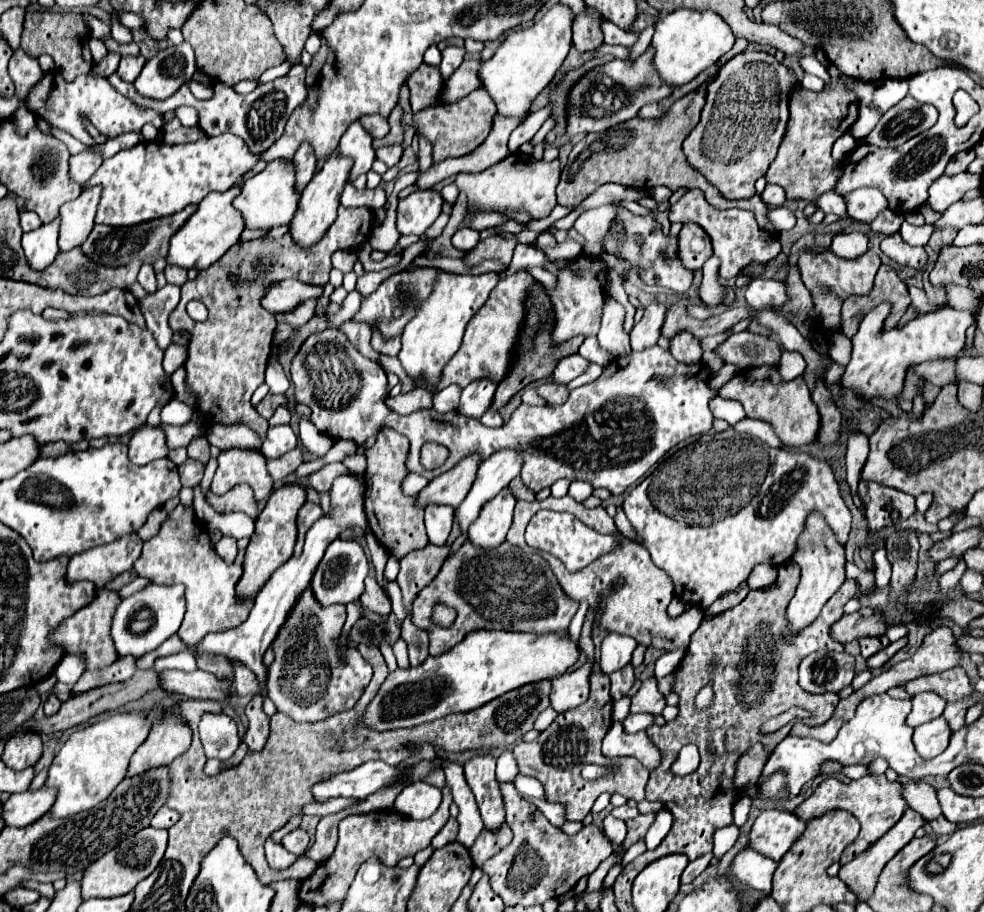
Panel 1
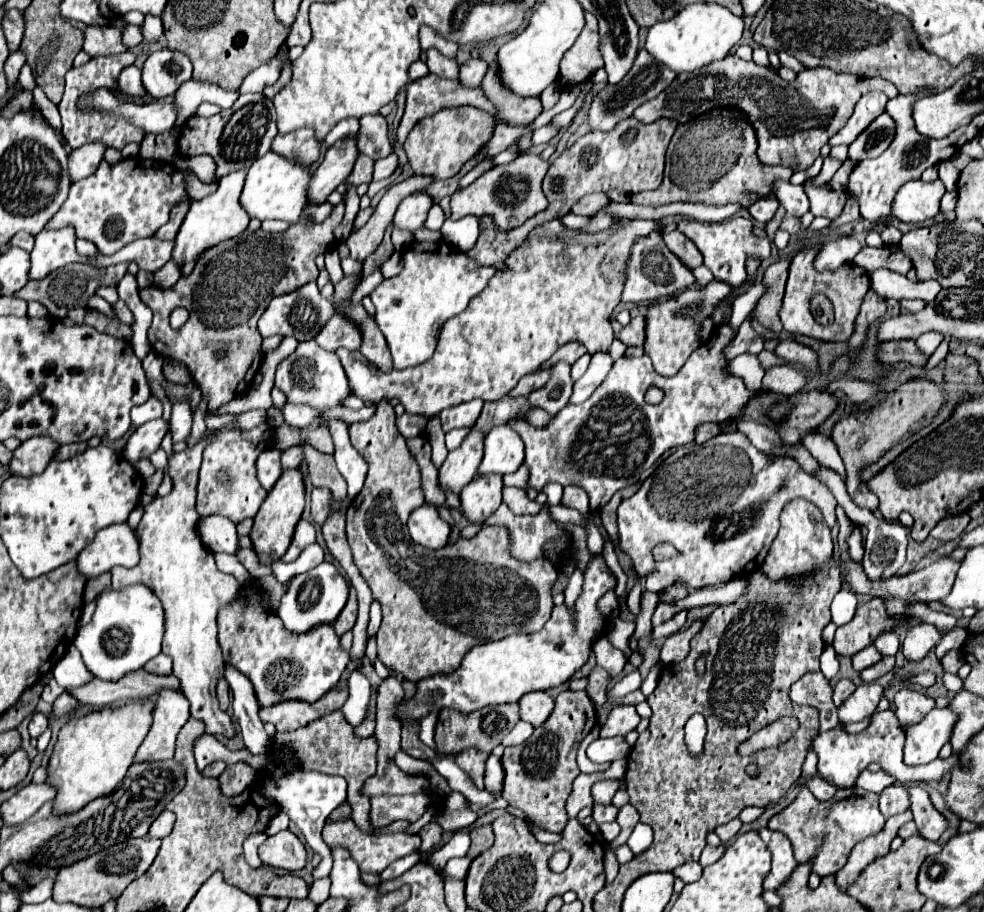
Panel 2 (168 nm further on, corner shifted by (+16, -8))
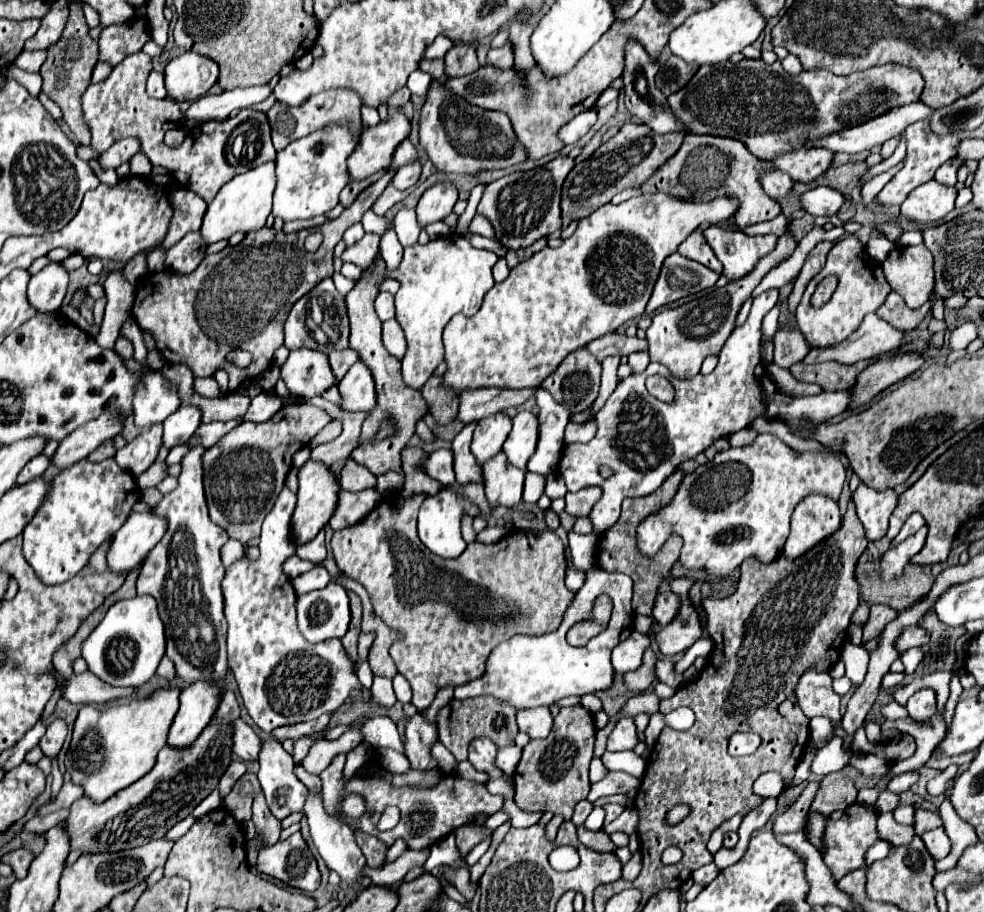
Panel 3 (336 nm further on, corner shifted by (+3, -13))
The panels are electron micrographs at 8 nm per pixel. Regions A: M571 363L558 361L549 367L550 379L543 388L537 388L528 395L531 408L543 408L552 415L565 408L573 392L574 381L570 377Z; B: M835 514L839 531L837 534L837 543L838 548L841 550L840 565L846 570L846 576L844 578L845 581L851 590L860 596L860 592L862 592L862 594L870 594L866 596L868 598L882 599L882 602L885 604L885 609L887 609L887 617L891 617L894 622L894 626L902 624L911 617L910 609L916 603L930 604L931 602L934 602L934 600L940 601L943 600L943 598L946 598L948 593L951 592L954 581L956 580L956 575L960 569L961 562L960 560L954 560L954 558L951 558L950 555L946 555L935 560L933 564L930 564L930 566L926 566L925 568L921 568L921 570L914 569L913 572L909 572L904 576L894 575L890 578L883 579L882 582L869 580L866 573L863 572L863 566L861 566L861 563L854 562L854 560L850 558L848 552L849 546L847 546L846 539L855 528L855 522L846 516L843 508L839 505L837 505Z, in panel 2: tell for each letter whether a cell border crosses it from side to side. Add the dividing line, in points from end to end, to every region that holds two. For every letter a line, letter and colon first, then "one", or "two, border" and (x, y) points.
A: one
B: one

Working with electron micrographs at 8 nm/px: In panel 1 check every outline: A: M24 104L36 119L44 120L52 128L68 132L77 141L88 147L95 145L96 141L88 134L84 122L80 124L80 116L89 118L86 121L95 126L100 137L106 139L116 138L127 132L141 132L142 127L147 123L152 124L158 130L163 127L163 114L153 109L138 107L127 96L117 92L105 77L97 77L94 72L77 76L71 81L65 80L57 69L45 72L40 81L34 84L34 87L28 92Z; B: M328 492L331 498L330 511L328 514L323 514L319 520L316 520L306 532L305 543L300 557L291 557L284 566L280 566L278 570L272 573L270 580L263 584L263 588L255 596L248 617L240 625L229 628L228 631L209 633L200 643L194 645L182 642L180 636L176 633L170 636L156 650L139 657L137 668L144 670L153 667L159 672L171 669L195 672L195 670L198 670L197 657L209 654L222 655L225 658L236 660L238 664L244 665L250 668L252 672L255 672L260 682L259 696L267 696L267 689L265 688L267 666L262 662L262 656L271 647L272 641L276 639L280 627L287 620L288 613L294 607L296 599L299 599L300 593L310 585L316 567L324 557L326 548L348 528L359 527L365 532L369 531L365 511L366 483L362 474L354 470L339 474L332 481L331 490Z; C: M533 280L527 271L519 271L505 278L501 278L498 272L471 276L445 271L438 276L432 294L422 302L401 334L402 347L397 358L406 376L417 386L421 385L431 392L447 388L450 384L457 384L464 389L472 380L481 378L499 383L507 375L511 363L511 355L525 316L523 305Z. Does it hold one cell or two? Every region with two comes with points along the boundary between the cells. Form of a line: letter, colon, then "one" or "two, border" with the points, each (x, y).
A: one
B: two, border (196, 657), (187, 651), (178, 651), (174, 654), (159, 656), (152, 663), (153, 666)
C: two, border (501, 278), (465, 326), (460, 344), (441, 371), (441, 376), (434, 390)

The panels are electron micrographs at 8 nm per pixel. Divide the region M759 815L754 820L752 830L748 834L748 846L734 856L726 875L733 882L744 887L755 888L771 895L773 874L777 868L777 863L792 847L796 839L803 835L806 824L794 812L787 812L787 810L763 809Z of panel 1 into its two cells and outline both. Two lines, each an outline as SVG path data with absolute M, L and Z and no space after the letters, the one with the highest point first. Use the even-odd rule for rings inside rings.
M763 809L759 815L748 834L748 846L778 863L796 839L803 835L806 824L787 810Z
M750 846L740 850L730 864L727 877L744 887L755 888L760 892L771 895L773 874L777 862L759 854Z

